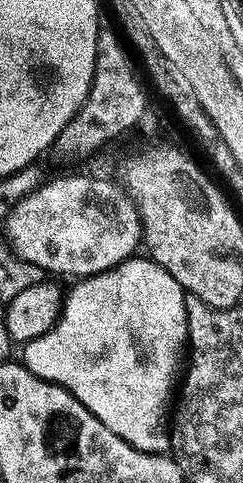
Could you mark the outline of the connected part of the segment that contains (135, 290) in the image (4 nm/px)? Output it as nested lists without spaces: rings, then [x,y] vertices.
[[[152,258],[141,259],[128,260],[125,264],[121,264],[118,268],[112,268],[111,271],[105,272],[101,276],[90,276],[82,279],[78,283],[81,285],[70,296],[68,293],[64,299],[63,311],[57,325],[47,334],[43,334],[31,343],[24,345],[23,363],[31,370],[31,374],[35,374],[52,384],[58,384],[60,388],[65,388],[71,394],[75,394],[75,398],[79,398],[79,402],[83,402],[83,406],[87,406],[113,434],[119,434],[119,438],[123,438],[123,442],[135,446],[135,450],[164,456],[171,448],[171,405],[175,400],[175,385],[178,383],[179,373],[183,368],[183,357],[186,355],[189,342],[189,323],[187,322],[187,304],[185,302],[187,293],[183,286],[179,286],[179,282],[175,282],[175,278],[171,274],[167,274],[167,270],[163,270],[163,266],[156,264]]]

